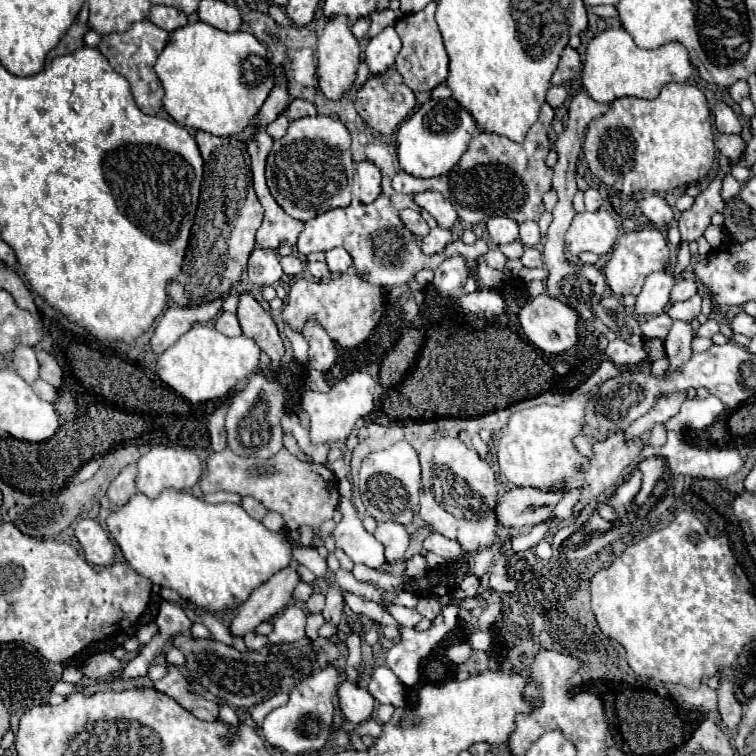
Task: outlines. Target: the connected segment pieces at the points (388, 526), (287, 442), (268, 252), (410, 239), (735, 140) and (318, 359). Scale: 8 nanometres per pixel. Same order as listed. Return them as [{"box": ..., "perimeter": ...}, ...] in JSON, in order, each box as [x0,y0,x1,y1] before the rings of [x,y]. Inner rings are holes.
[{"box":[374,521,410,563],"perimeter":[[[394,521],[378,523],[378,527],[374,531],[374,537],[386,547],[388,563],[398,563],[398,561],[404,559],[410,537],[400,523],[394,523]]]},{"box":[282,433,312,461],"perimeter":[[[284,433],[284,437],[282,437],[282,443],[284,443],[284,447],[286,447],[288,451],[292,451],[296,457],[300,457],[300,459],[304,459],[304,461],[312,461],[310,457],[306,457],[306,455],[300,451],[300,447],[298,447],[296,439],[294,439],[290,433]]]},{"box":[248,247,282,285],"perimeter":[[[256,247],[252,253],[250,253],[250,259],[248,259],[248,277],[254,285],[274,285],[278,283],[278,279],[282,277],[282,267],[278,263],[278,255],[276,251],[272,249],[262,249],[262,247]]]},{"box":[296,195,444,287],"perimeter":[[[380,195],[370,205],[352,203],[348,207],[330,209],[322,215],[316,215],[312,221],[306,221],[304,231],[300,233],[296,243],[298,253],[308,255],[314,251],[330,251],[334,247],[344,247],[356,263],[356,273],[370,275],[364,279],[382,287],[404,285],[416,275],[416,271],[424,267],[436,269],[444,259],[444,253],[426,257],[420,251],[416,237],[402,225],[398,211],[386,195]]]},{"box":[716,133,744,161],"perimeter":[[[718,133],[716,135],[716,147],[720,149],[722,155],[726,155],[730,161],[736,161],[742,151],[744,151],[744,139],[742,135],[726,135],[726,133]]]},{"box":[302,323,336,373],"perimeter":[[[306,323],[306,329],[302,333],[309,344],[309,363],[320,373],[326,373],[336,361],[336,351],[332,339],[326,335],[326,331],[318,323]]]}]

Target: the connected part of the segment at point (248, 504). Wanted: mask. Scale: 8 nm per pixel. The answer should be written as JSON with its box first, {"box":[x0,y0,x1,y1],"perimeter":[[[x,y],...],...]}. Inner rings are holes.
{"box":[242,497,268,521],"perimeter":[[[244,497],[242,499],[242,507],[244,507],[244,511],[250,515],[250,517],[254,517],[256,521],[260,521],[268,511],[262,507],[262,503],[260,501],[256,501],[256,499],[252,499],[252,497]]]}

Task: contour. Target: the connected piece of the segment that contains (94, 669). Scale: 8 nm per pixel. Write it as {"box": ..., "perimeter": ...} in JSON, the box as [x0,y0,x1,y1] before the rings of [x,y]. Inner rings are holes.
{"box":[82,653,120,681],"perimeter":[[[98,653],[92,655],[84,665],[82,665],[82,673],[94,681],[104,679],[108,675],[112,675],[116,669],[120,669],[120,661],[116,657],[112,657],[110,653]]]}

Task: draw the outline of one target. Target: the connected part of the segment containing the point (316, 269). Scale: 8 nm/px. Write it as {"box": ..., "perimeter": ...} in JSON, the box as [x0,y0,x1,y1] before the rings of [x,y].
{"box":[308,263,330,279],"perimeter":[[[308,263],[308,273],[316,279],[330,279],[330,271],[326,263]]]}

